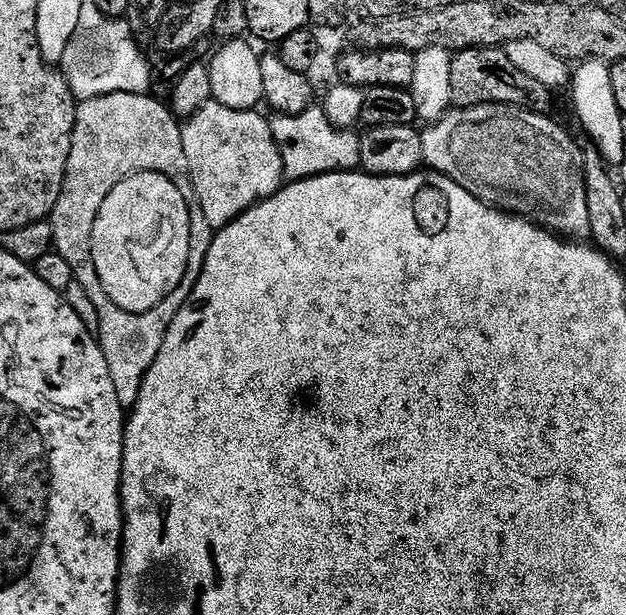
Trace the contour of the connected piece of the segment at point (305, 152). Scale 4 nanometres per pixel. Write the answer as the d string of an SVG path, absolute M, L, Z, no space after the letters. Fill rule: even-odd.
M312 105L299 115L275 114L270 128L282 158L282 174L287 180L311 179L333 171L353 171L362 166L362 140L353 130L342 131L328 121L321 106Z

